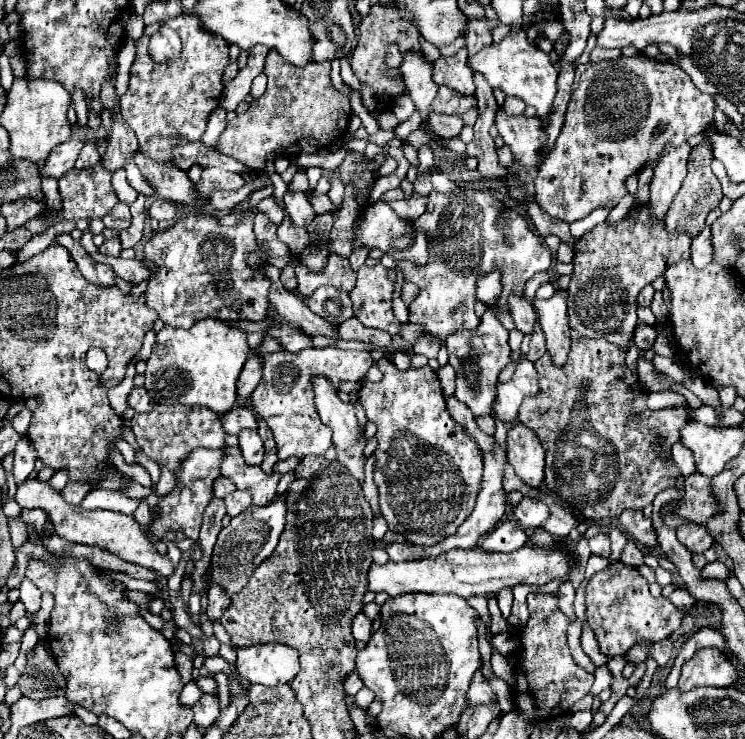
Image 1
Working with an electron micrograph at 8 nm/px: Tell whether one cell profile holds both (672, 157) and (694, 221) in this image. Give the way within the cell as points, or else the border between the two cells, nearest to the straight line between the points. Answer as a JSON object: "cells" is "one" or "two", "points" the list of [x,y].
{"cells":"two","points":[[664,221],[675,194],[681,189],[687,177],[687,164],[692,148]]}

